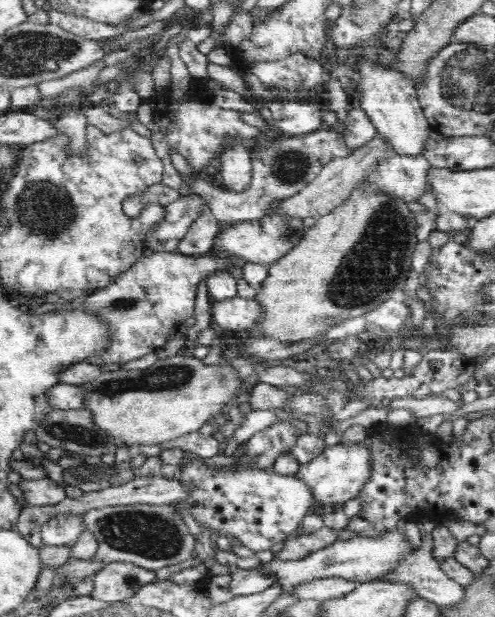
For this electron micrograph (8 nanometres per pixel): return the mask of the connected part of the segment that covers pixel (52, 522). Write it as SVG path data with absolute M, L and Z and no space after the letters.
M58 512L40 526L41 543L44 546L70 546L79 541L80 534L88 530L84 514Z

